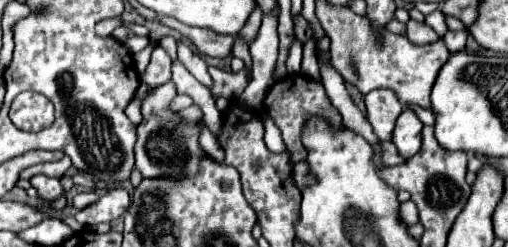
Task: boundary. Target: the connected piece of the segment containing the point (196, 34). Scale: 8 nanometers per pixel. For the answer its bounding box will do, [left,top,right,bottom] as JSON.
[160,16,234,58]

